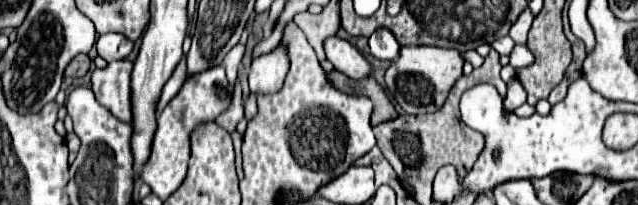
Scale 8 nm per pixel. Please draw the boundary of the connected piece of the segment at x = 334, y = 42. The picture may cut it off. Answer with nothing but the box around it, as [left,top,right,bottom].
[325,39,373,79]

